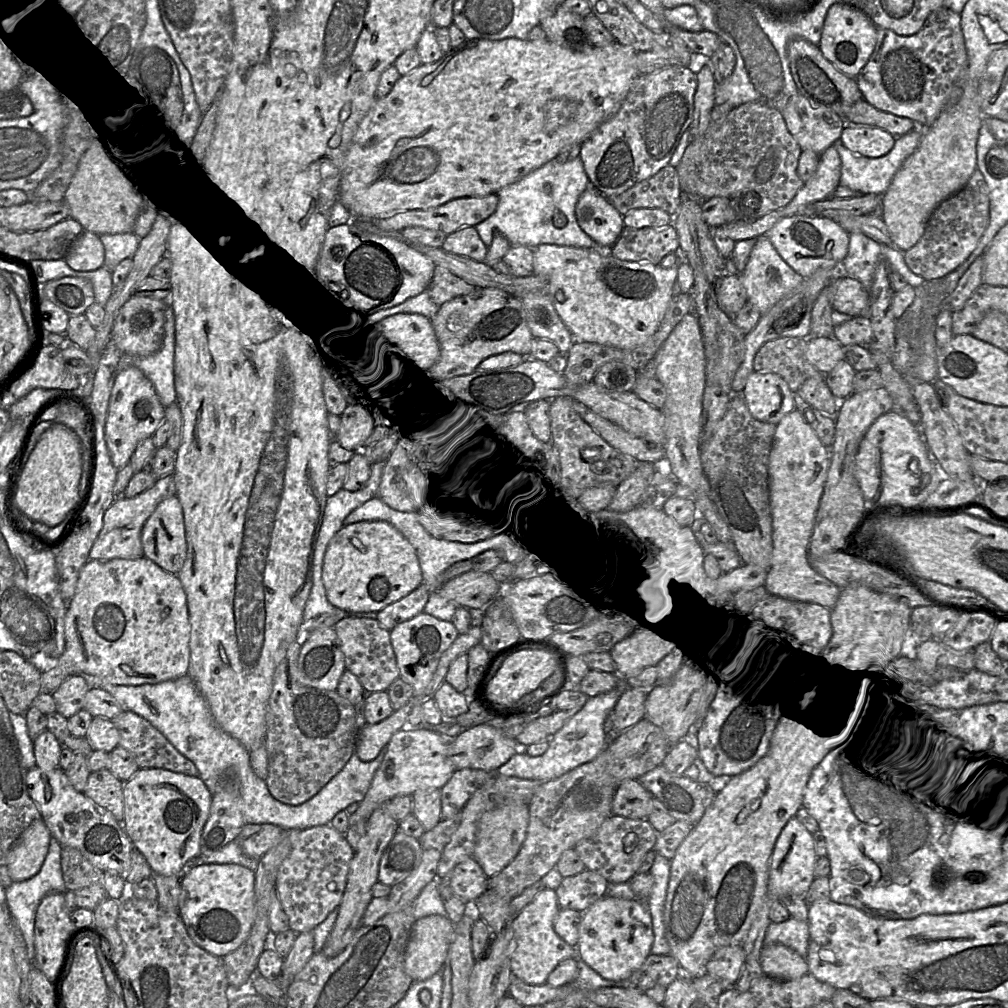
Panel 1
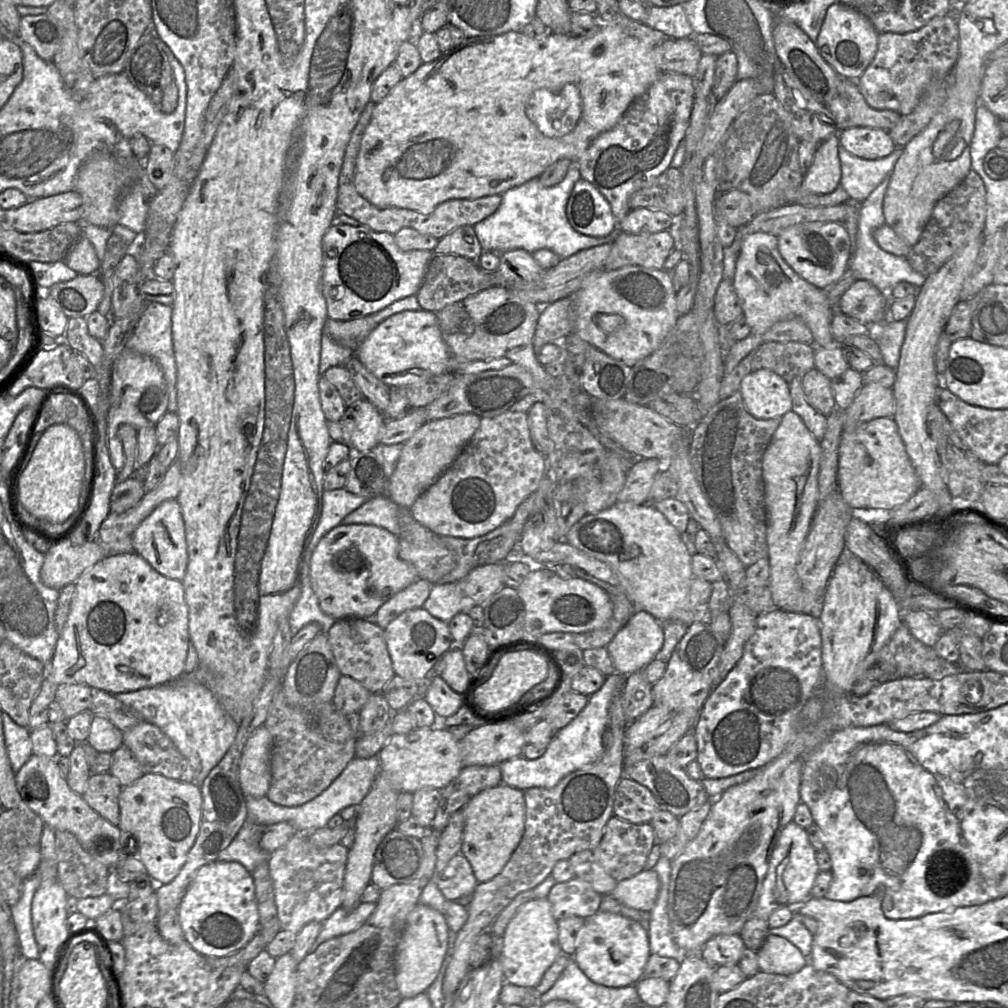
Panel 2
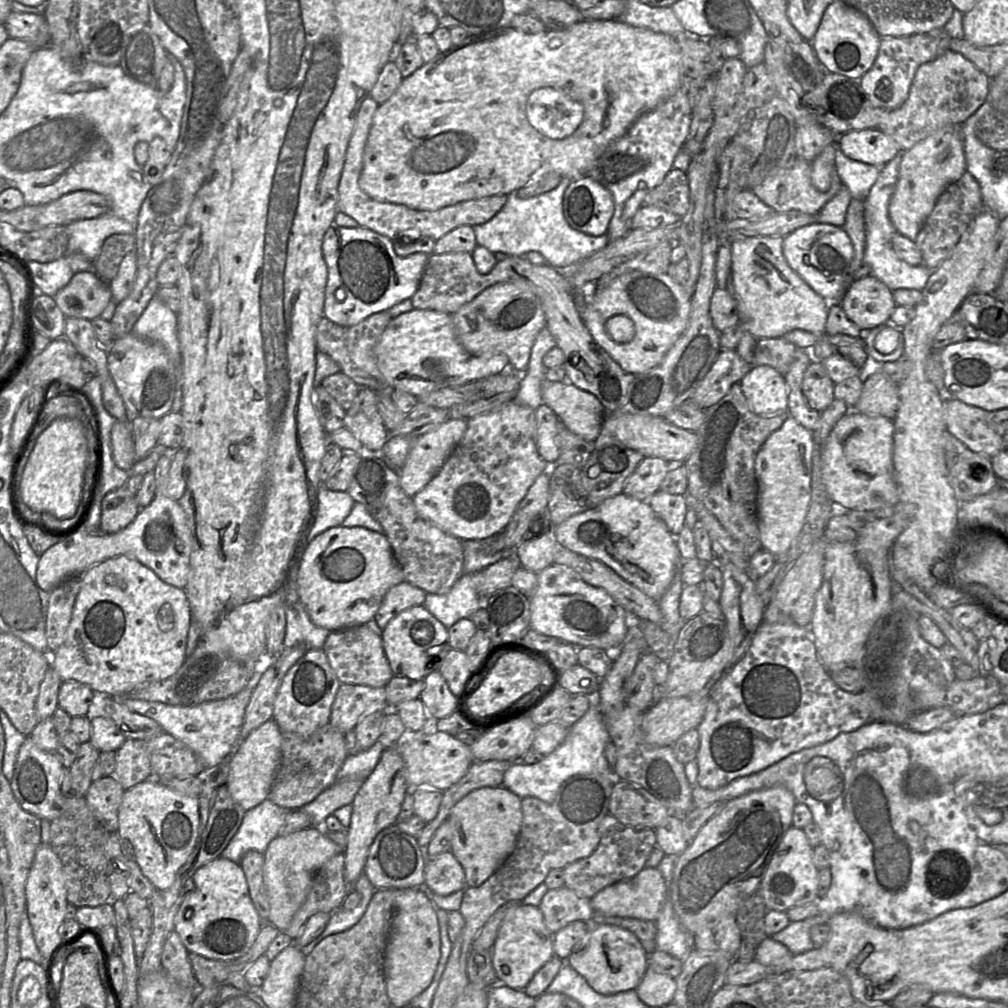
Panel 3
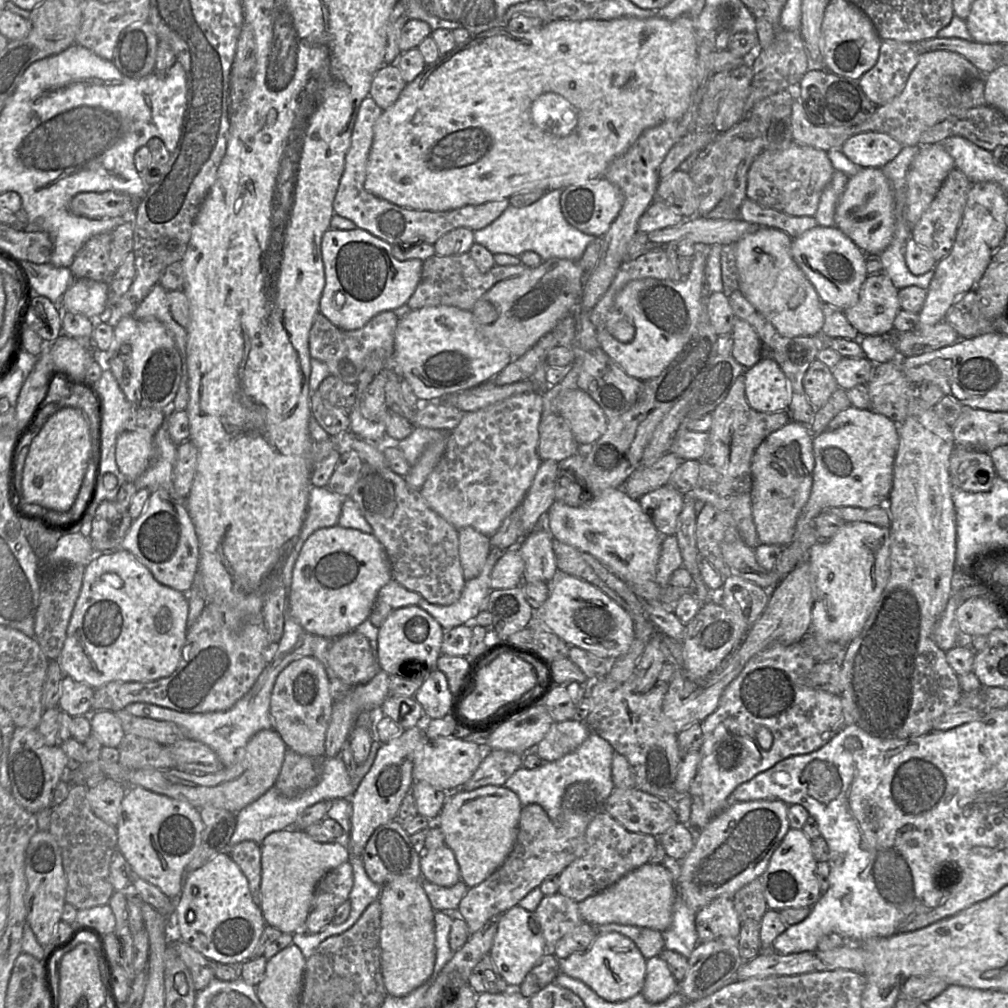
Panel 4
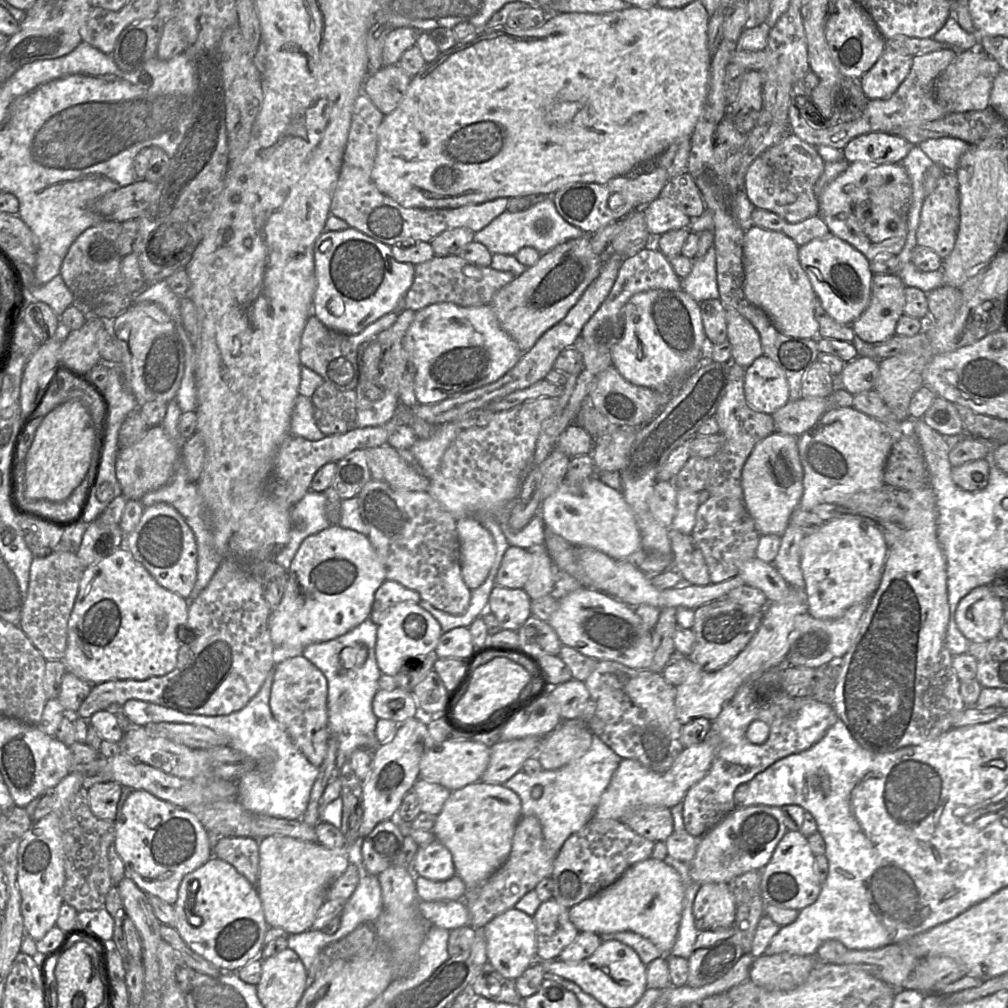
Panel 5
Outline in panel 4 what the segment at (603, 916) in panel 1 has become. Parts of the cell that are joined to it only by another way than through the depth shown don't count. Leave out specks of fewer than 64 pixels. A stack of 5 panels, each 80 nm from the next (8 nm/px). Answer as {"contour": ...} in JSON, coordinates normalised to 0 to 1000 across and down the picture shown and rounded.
{"contour":[[[613,925],[593,927],[581,943],[555,953],[555,964],[577,973],[603,994],[622,992],[634,986],[639,978],[642,952],[625,931]]]}

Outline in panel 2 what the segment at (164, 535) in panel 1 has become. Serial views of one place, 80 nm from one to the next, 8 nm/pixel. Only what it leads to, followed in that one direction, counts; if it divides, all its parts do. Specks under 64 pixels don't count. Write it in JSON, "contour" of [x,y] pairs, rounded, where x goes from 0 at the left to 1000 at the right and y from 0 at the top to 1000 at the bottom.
{"contour":[[[175,495],[160,499],[135,524],[131,532],[133,548],[143,554],[160,570],[181,576],[187,561],[187,546],[180,502]]]}

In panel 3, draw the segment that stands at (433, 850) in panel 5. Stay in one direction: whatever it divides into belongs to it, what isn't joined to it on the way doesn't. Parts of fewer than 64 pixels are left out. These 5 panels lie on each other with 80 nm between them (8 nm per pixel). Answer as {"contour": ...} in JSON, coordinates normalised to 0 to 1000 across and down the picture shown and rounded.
{"contour":[[[446,844],[425,850],[421,860],[421,874],[425,882],[438,889],[463,880],[460,862]]]}

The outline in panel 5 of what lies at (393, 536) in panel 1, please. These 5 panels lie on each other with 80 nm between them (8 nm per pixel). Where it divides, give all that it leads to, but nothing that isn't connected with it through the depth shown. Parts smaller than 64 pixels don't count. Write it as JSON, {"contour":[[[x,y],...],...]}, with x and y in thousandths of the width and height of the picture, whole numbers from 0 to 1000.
{"contour":[[[328,521],[307,532],[300,538],[290,557],[283,588],[267,614],[272,643],[297,644],[299,650],[309,639],[330,635],[343,629],[366,613],[372,587],[382,575],[382,563],[364,532],[336,521]]]}

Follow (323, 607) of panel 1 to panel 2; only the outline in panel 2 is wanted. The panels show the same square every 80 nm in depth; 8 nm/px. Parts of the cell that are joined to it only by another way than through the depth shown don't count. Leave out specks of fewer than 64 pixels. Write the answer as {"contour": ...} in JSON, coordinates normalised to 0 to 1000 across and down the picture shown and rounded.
{"contour":[[[307,569],[301,572],[298,591],[287,609],[286,616],[291,631],[309,617],[316,619],[318,627],[324,629],[334,616],[318,605],[315,593],[309,581]]]}

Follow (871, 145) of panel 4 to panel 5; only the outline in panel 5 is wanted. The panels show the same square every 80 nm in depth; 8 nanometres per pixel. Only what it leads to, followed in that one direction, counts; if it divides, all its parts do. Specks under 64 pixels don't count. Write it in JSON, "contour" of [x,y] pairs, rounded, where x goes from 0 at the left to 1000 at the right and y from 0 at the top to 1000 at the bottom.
{"contour":[[[863,131],[846,137],[835,151],[842,162],[887,163],[895,160],[905,145],[900,139],[890,134]]]}

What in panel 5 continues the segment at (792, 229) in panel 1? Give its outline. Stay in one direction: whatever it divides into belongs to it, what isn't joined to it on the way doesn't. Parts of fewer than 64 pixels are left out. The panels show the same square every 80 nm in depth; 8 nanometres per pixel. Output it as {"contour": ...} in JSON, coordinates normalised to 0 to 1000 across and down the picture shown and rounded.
{"contour":[[[825,232],[793,244],[792,256],[817,308],[830,319],[844,322],[863,299],[867,272],[861,257],[844,242]]]}

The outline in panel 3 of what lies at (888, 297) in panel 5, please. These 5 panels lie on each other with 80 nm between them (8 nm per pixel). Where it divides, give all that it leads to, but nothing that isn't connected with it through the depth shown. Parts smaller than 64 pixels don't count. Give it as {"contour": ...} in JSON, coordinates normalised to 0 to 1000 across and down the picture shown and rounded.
{"contour":[[[862,273],[844,280],[833,304],[839,313],[858,329],[883,319],[889,301],[885,289]]]}

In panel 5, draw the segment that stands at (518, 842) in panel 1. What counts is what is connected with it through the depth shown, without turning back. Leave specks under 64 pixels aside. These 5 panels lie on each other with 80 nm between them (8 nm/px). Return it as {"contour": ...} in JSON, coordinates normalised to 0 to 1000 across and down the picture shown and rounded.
{"contour":[[[474,775],[448,785],[433,811],[429,825],[447,845],[452,867],[464,882],[478,878],[502,855],[517,804],[515,790],[498,778]]]}

